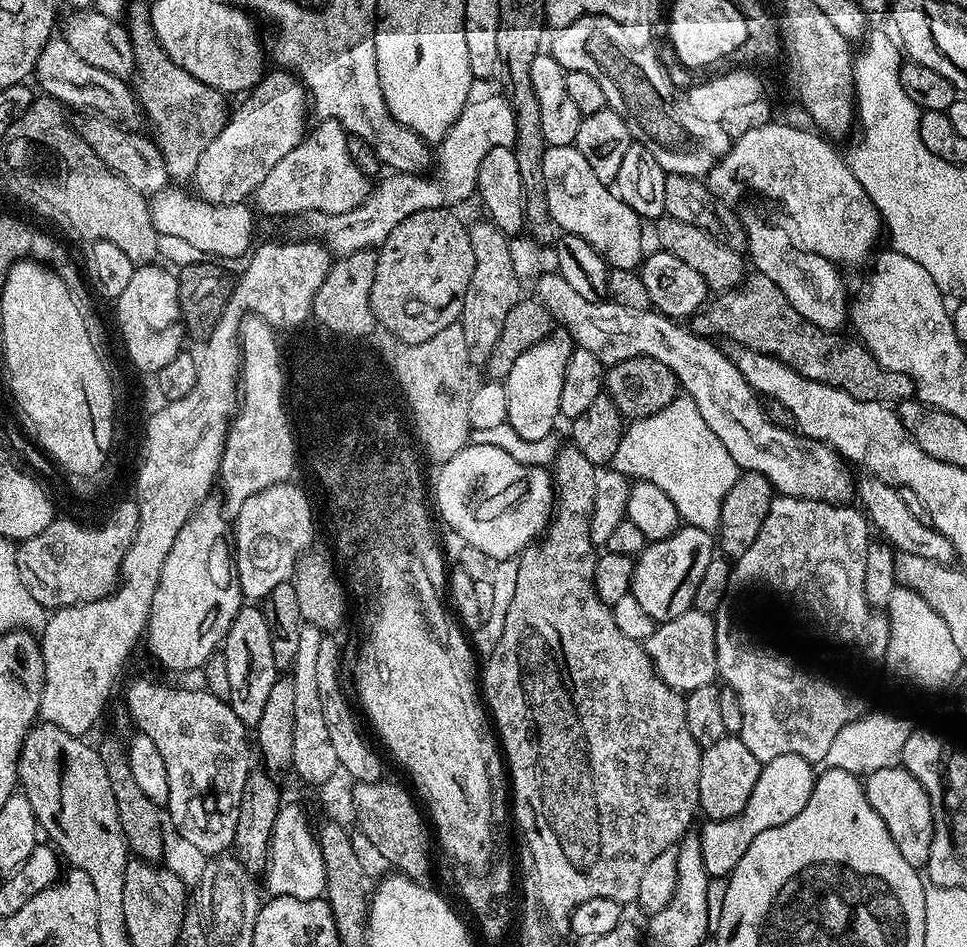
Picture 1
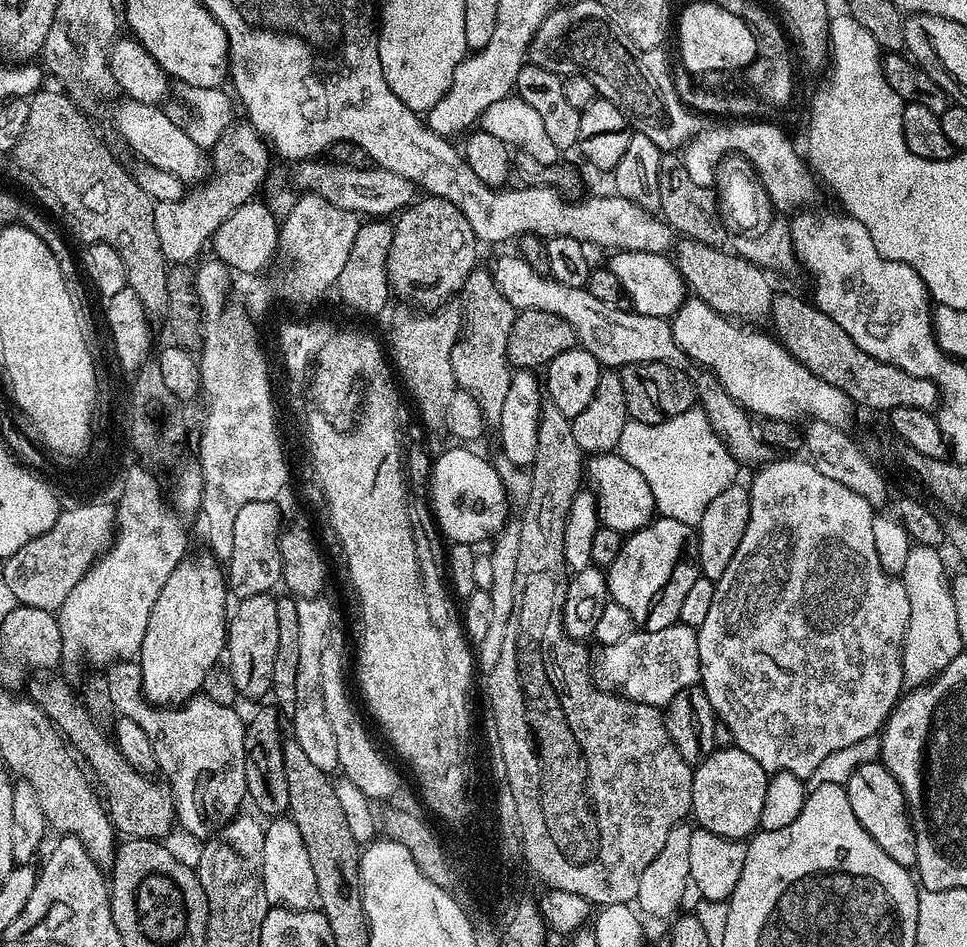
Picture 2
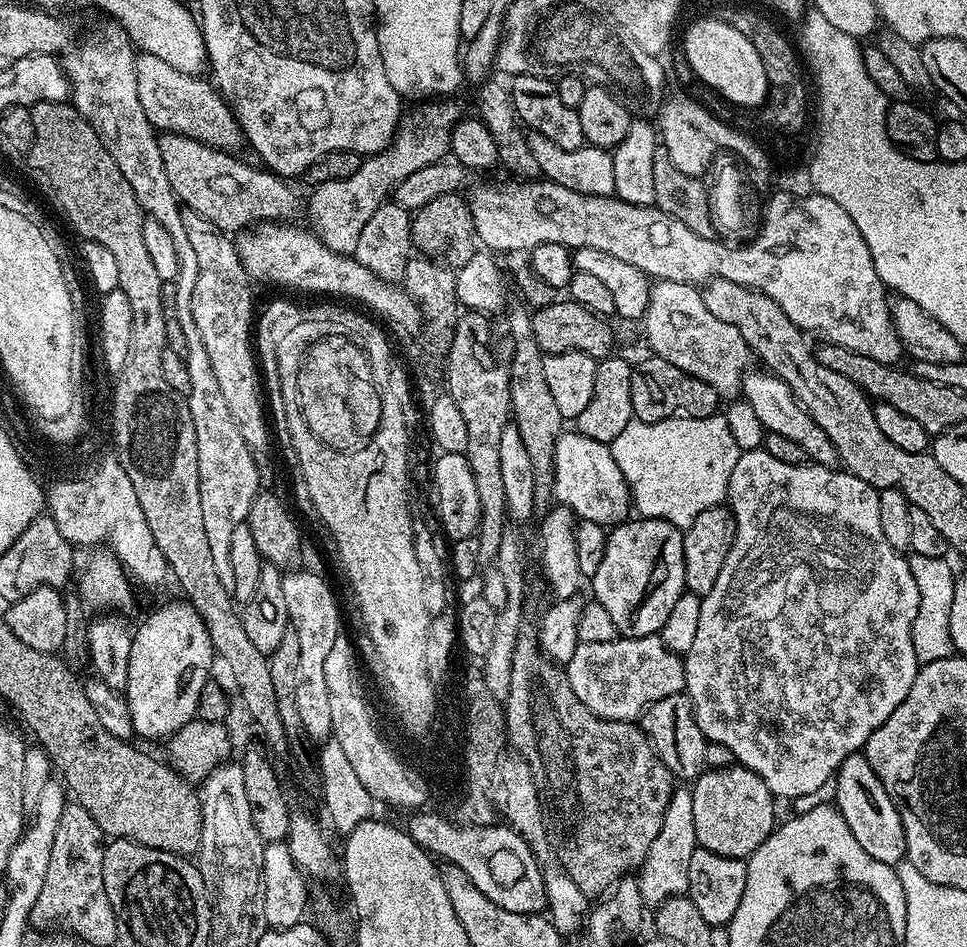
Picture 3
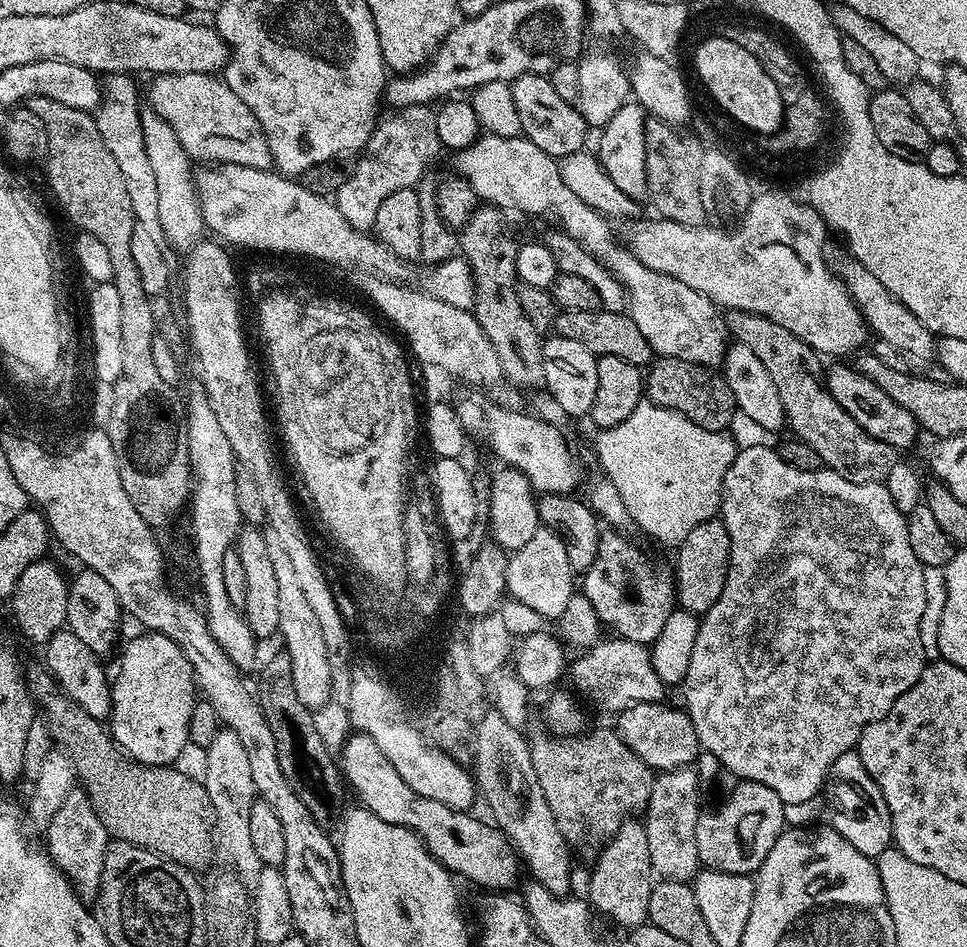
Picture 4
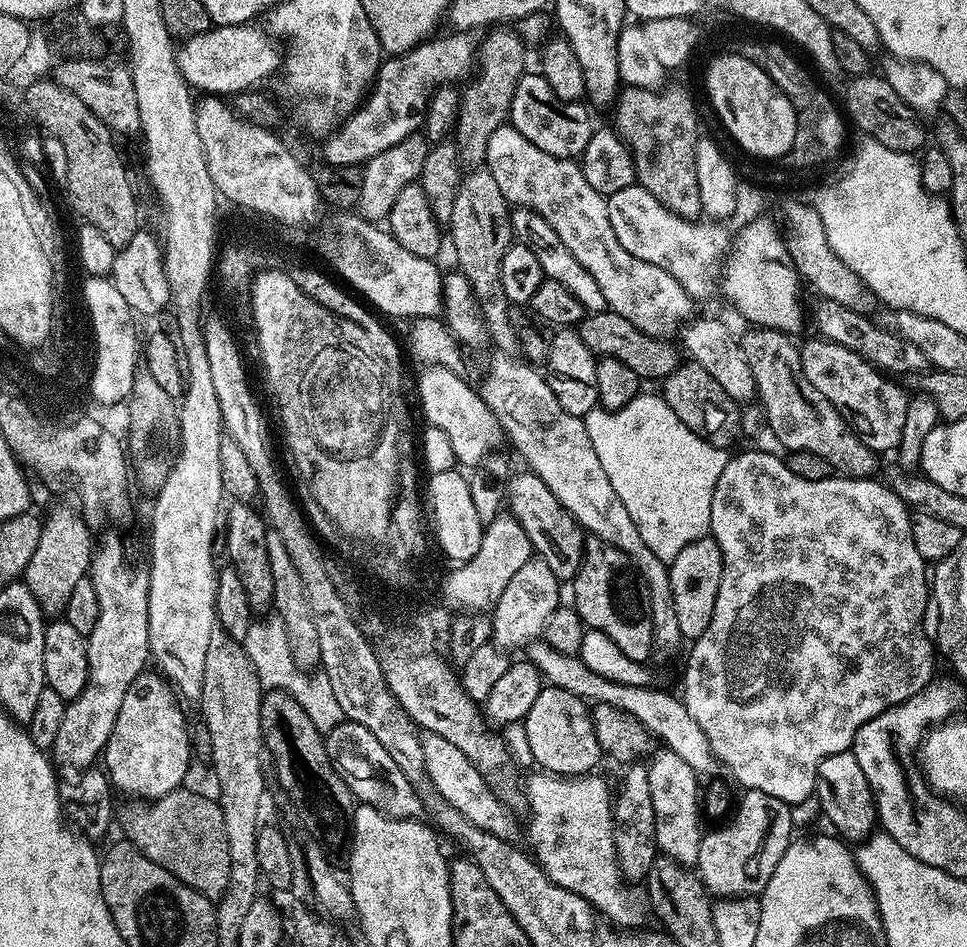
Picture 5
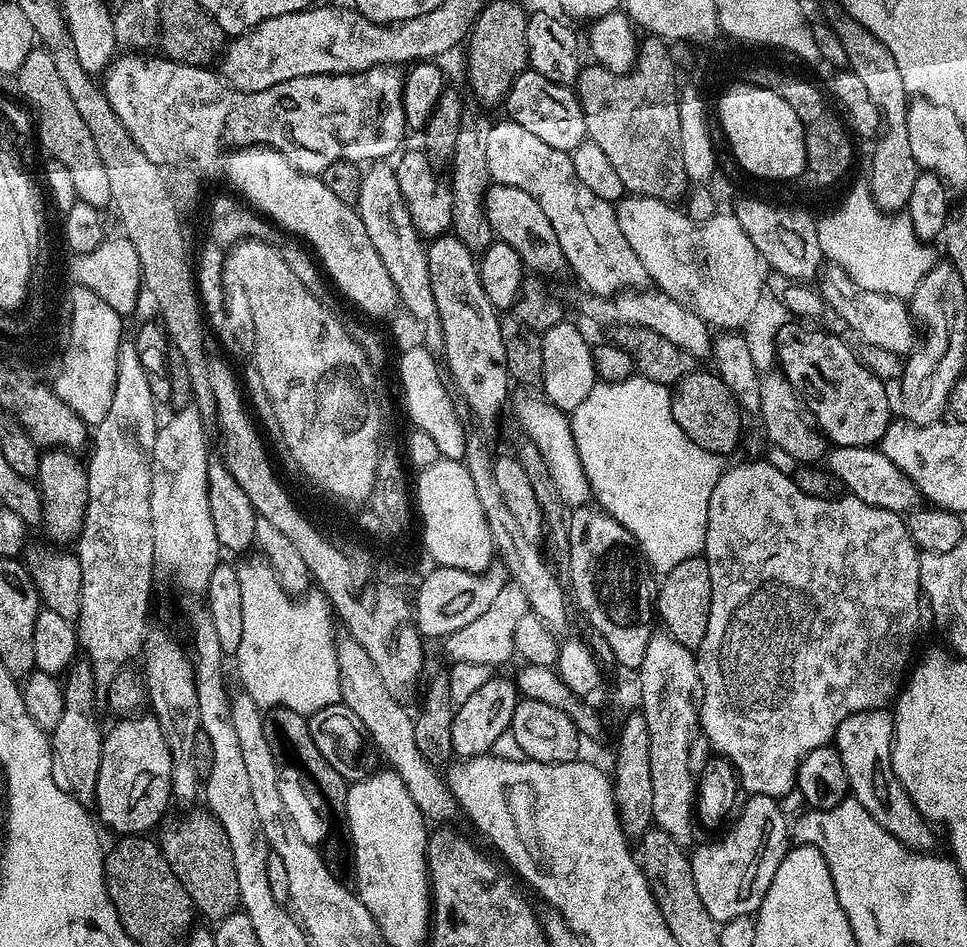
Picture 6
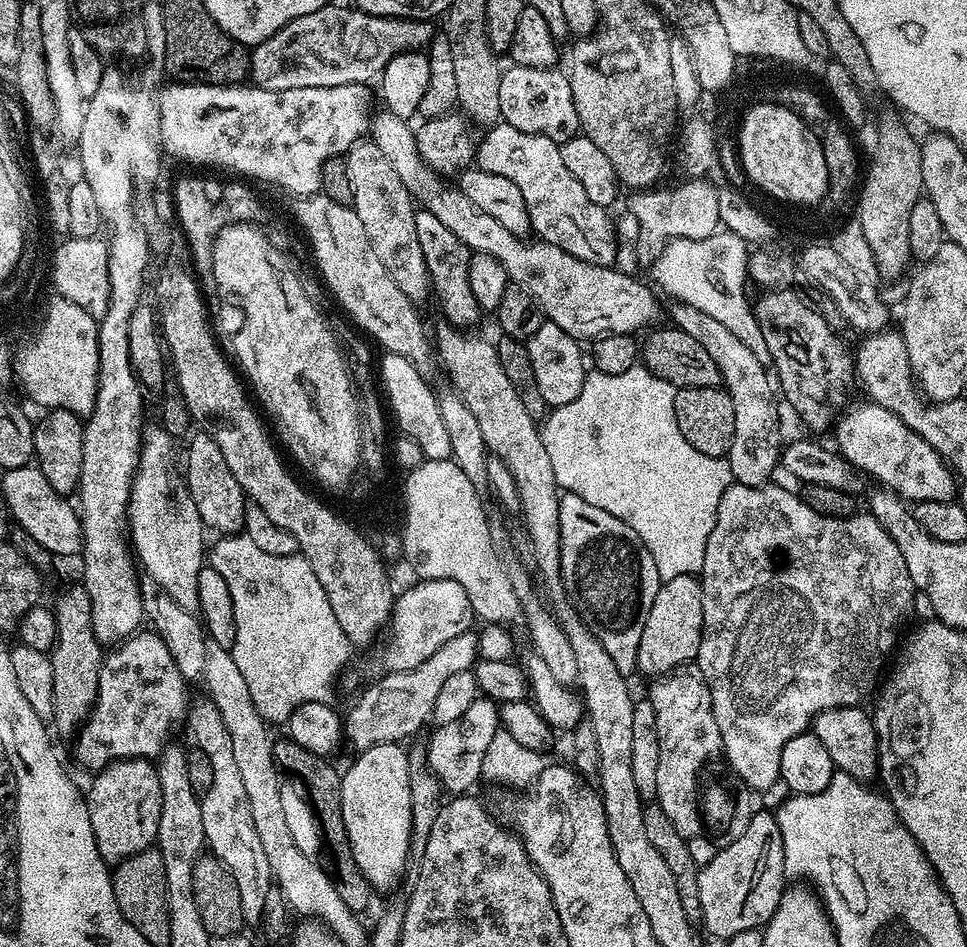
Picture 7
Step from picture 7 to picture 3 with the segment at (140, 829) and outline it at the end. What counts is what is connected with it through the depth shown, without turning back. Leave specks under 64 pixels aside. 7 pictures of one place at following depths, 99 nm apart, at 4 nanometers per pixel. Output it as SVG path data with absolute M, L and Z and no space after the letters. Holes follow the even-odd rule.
M187 602L179 603L164 604L157 612L150 613L132 636L128 685L122 692L128 701L133 733L137 737L145 736L148 740L167 741L192 720L197 719L198 694L202 694L202 686L206 686L210 679L211 672L208 671L212 668L212 660L214 661L210 634L202 618L196 613L196 607Z

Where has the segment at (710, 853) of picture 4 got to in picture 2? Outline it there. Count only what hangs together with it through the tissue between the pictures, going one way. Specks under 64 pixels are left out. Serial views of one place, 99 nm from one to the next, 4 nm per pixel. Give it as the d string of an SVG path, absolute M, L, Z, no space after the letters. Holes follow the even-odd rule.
M735 746L717 748L703 762L695 765L692 773L691 819L699 827L710 830L710 834L718 834L727 840L747 841L761 827L760 819L766 806L769 779L770 773L762 766L758 766L758 762L754 762L754 758L746 754L746 750Z

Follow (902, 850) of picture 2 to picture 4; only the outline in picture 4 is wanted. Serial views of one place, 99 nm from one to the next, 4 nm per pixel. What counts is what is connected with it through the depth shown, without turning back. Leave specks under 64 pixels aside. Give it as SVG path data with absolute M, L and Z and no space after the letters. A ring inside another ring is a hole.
M859 751L842 753L830 766L826 781L826 816L832 819L829 820L831 827L864 856L877 858L893 847L892 812L882 790L866 770Z

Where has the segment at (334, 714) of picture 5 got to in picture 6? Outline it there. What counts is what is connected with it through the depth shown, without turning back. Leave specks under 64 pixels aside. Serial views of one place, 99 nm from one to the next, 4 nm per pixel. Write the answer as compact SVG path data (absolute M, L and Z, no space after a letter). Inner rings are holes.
M254 554L254 556L249 555L247 558L249 560L244 560L241 562L240 565L235 565L234 571L236 574L236 577L238 578L238 582L241 583L241 590L242 590L242 642L238 642L238 650L234 654L234 660L236 660L236 668L238 671L240 671L240 685L239 687L243 689L243 691L248 692L250 694L250 698L254 698L254 702L258 707L260 707L262 710L267 710L270 708L285 708L286 710L294 710L295 712L300 712L304 716L311 716L312 713L317 712L318 710L322 710L326 706L330 706L331 704L338 704L341 703L340 699L340 667L338 666L338 654L336 653L336 641L338 639L337 633L332 633L332 620L334 624L334 614L332 610L330 609L330 605L327 600L324 599L323 592L319 590L309 590L304 595L301 595L299 598L293 598L292 596L288 595L286 590L282 588L280 585L280 582L278 578L275 576L275 572L272 569L271 565L268 564L267 560L264 559L264 557L260 554Z

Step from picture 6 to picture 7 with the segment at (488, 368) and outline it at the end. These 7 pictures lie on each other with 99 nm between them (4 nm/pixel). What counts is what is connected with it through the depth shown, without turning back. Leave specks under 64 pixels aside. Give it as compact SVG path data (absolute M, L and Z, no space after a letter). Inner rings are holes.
M420 210L415 215L415 233L418 234L419 245L422 246L434 300L436 296L441 310L444 311L443 319L455 328L471 329L473 327L471 324L478 323L480 316L482 317L478 298L474 298L474 292L470 290L469 266L473 251L467 248L443 222L434 218L434 214Z

